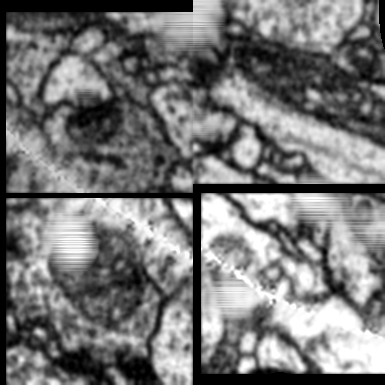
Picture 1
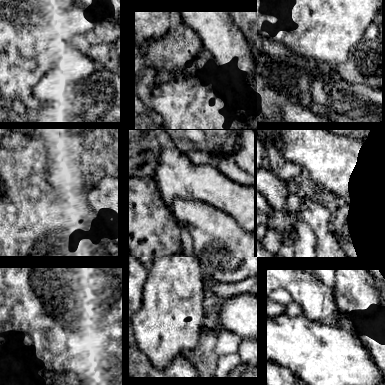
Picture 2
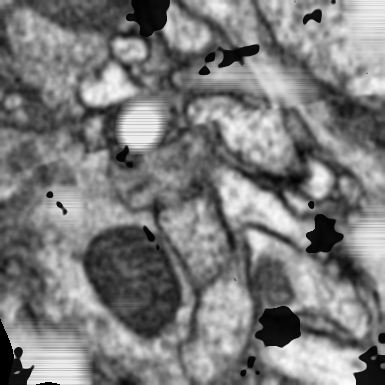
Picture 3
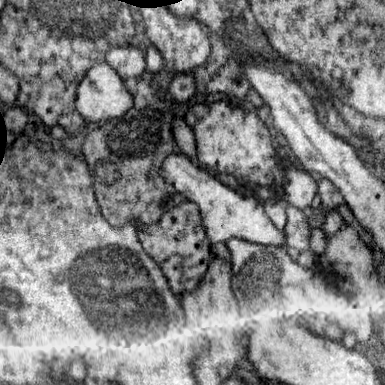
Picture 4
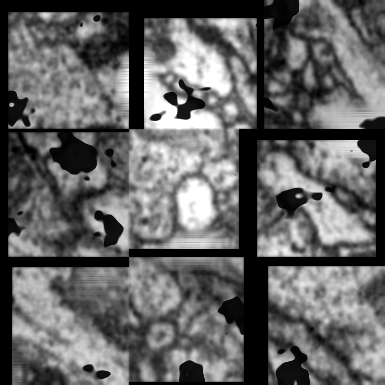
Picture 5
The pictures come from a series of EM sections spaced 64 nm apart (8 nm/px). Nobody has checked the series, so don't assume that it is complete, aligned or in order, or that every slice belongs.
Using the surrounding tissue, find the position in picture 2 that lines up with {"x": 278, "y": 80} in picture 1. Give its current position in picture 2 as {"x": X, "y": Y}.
{"x": 278, "y": 81}

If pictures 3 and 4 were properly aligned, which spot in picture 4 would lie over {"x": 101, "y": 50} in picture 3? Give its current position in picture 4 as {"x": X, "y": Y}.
{"x": 98, "y": 63}

